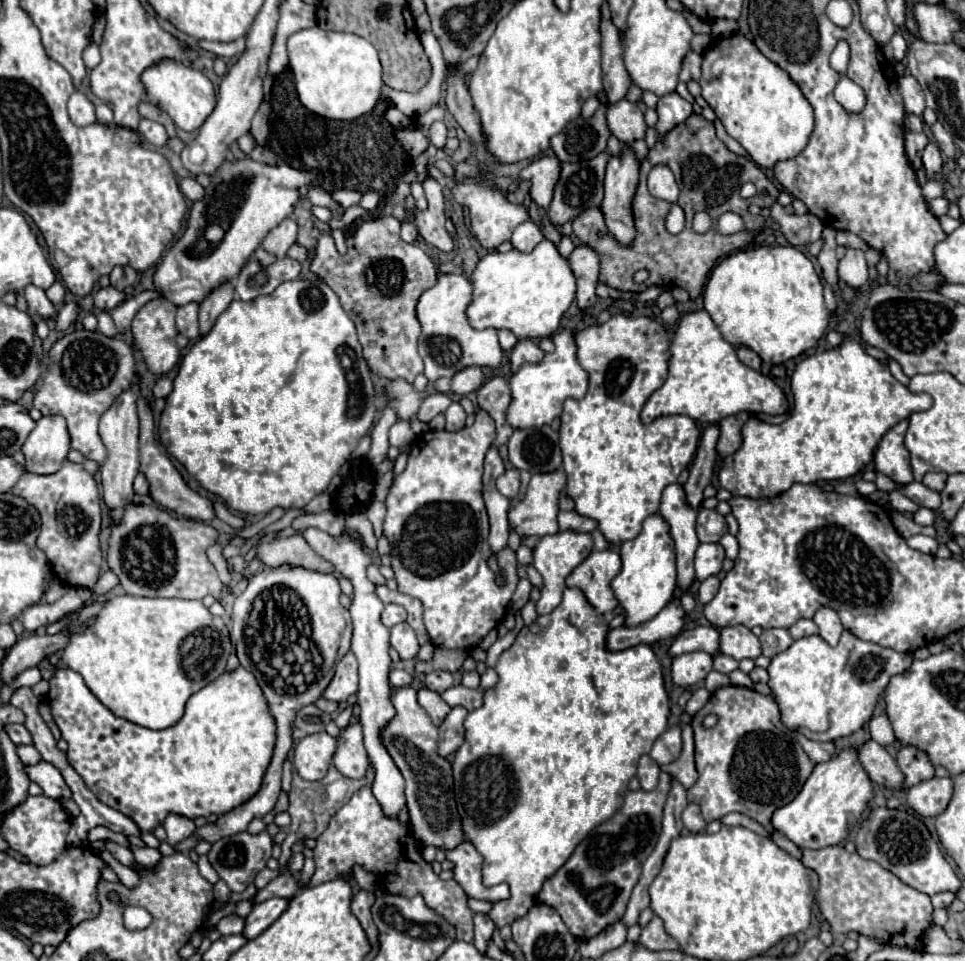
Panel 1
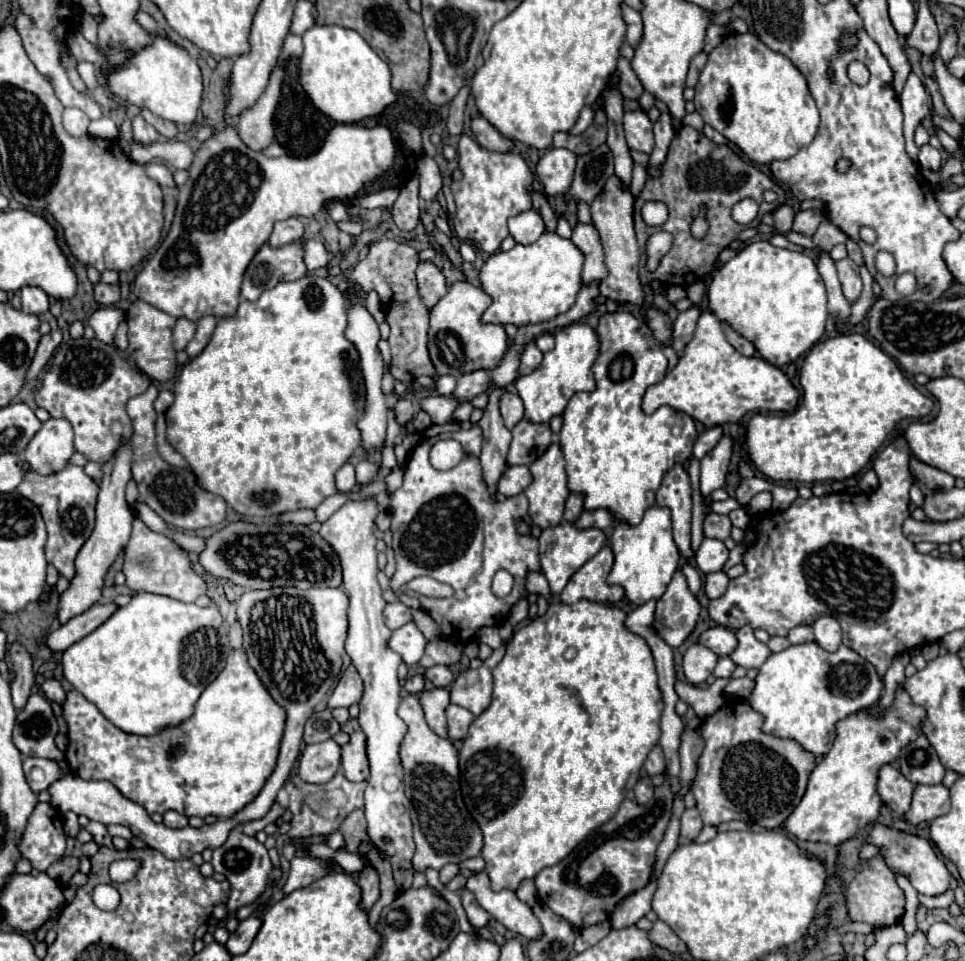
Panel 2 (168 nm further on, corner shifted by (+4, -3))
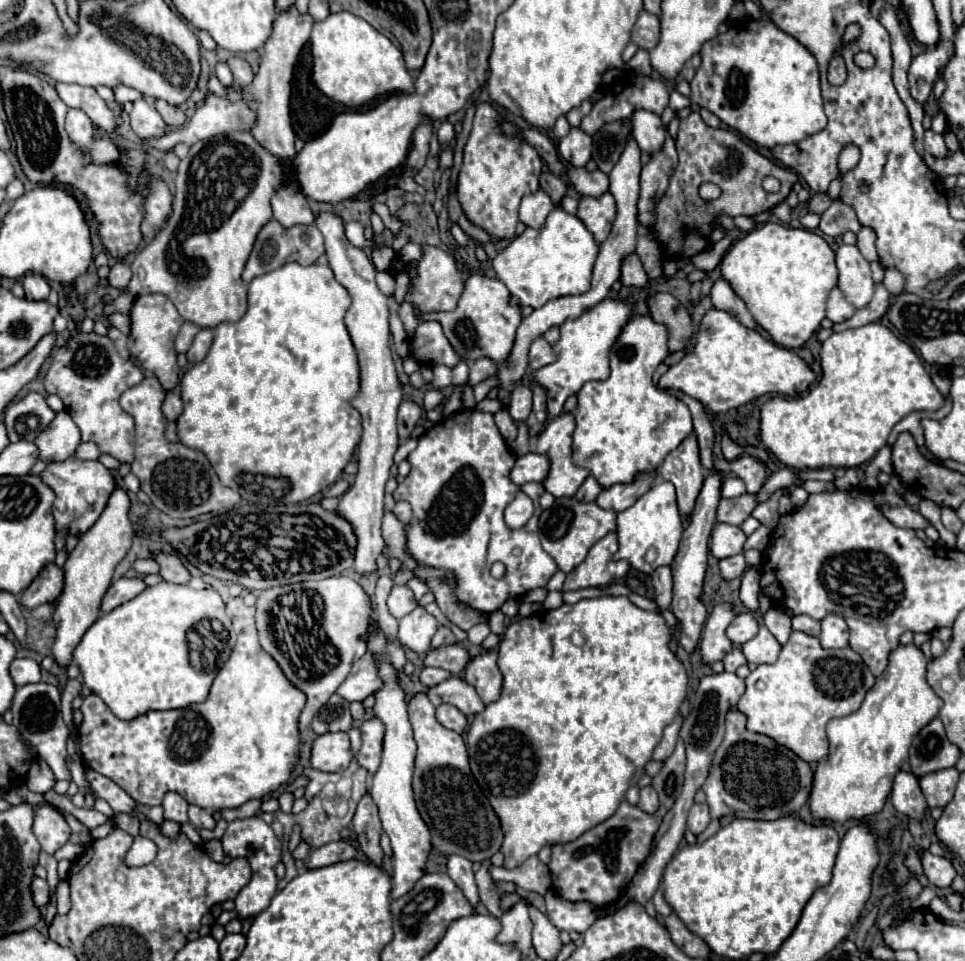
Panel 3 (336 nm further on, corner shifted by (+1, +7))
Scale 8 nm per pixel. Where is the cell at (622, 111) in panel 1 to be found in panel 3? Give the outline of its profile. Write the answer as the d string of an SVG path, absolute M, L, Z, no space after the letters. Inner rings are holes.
M634 111L630 121L632 121L632 135L642 151L654 153L662 147L666 129L664 129L664 123L660 127L658 115L654 115L652 111Z

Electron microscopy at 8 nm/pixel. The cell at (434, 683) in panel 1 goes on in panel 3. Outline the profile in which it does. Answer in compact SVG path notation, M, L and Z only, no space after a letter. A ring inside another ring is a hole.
M448 645L448 647L432 649L426 655L424 665L426 667L440 667L440 669L450 671L452 675L460 675L468 661L470 661L468 651L462 645Z

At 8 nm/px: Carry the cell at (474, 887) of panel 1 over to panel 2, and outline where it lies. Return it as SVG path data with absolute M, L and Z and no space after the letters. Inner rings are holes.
M485 873L469 877L467 889L471 889L471 893L477 897L477 903L509 931L519 933L529 941L537 941L543 937L541 923L533 915L533 909L527 903L519 901L515 891L493 891L489 887L489 877Z

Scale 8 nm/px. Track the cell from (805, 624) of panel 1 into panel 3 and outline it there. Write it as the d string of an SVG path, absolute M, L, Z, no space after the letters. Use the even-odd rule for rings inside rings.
M794 615L792 617L792 629L796 631L804 631L808 635L818 637L820 635L820 621L808 617L808 615Z

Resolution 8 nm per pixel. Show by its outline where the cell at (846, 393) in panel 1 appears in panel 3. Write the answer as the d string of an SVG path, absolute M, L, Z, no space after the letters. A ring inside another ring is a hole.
M868 323L858 329L832 333L820 347L822 379L808 395L796 399L772 397L760 409L760 439L766 449L776 455L786 467L822 469L822 467L858 467L872 461L872 457L886 443L892 427L912 411L936 411L944 405L944 397L934 387L920 357L900 341L888 327Z

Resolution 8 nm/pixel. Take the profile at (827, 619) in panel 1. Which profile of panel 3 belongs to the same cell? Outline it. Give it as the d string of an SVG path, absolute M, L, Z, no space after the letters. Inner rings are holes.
M826 615L822 619L820 643L824 649L840 649L848 645L848 625L840 615Z

